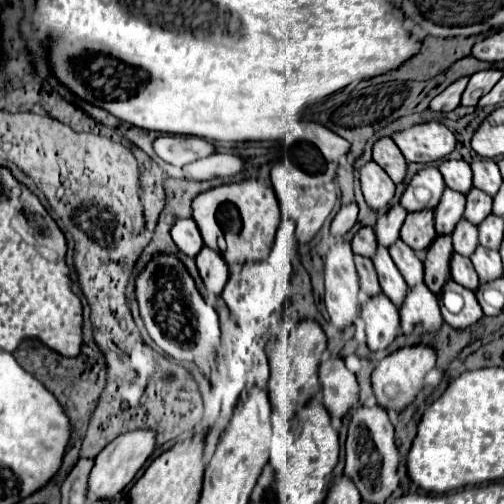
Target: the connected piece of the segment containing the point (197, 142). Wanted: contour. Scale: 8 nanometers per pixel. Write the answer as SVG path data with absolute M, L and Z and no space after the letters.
M162 135L154 141L154 151L166 163L184 167L196 159L212 155L216 147L214 143L192 135Z

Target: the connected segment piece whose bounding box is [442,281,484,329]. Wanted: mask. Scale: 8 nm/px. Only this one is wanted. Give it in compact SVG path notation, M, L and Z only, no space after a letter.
M448 281L444 289L456 291L456 293L460 293L460 295L464 297L464 309L462 309L460 313L450 313L446 307L442 307L444 321L446 321L450 327L454 327L454 329L466 329L466 327L478 323L478 321L484 317L484 311L480 309L480 303L476 301L474 291L468 291L468 289L464 289L462 285L458 285L458 283L454 283L454 281Z

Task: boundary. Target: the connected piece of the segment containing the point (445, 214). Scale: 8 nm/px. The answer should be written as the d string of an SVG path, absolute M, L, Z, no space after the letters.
M452 189L444 191L444 197L434 211L438 235L452 235L456 221L460 221L464 215L464 201L466 201L466 195L462 193L456 193Z

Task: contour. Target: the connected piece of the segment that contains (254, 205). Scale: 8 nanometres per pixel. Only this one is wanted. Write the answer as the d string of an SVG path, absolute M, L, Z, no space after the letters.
M246 179L200 193L192 203L192 219L200 229L204 245L210 249L218 247L218 231L222 231L228 245L224 261L232 267L246 261L264 261L270 255L280 225L280 207L272 189L264 187L256 179Z

